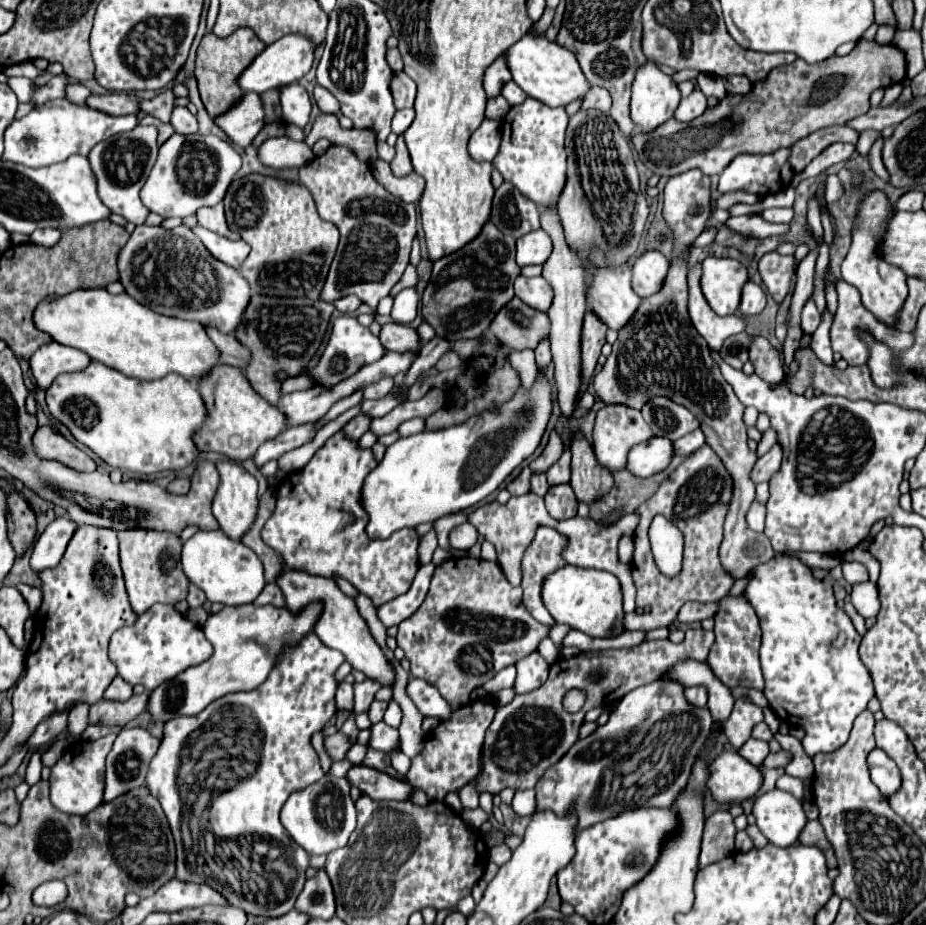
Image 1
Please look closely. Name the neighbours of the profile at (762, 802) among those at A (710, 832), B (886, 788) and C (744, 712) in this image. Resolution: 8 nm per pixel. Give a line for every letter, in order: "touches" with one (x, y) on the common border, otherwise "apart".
A: apart
B: apart
C: apart

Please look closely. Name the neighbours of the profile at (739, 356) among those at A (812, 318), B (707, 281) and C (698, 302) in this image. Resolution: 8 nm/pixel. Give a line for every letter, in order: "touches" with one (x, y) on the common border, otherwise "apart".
A: apart
B: apart
C: touches (727, 338)

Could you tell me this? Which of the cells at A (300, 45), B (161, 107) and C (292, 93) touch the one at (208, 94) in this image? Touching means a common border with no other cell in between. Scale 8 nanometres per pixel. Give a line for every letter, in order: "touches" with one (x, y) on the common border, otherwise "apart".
A: touches (246, 68)
B: apart
C: apart

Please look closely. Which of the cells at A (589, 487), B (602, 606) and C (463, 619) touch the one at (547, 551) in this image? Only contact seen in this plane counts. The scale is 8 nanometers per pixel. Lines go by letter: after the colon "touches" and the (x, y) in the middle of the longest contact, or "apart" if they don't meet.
A: apart
B: touches (541, 595)
C: touches (529, 611)

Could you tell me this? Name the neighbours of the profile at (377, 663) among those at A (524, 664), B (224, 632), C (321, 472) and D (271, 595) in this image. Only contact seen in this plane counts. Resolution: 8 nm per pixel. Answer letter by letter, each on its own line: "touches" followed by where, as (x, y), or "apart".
A: apart
B: touches (305, 607)
C: touches (308, 572)
D: touches (281, 592)

